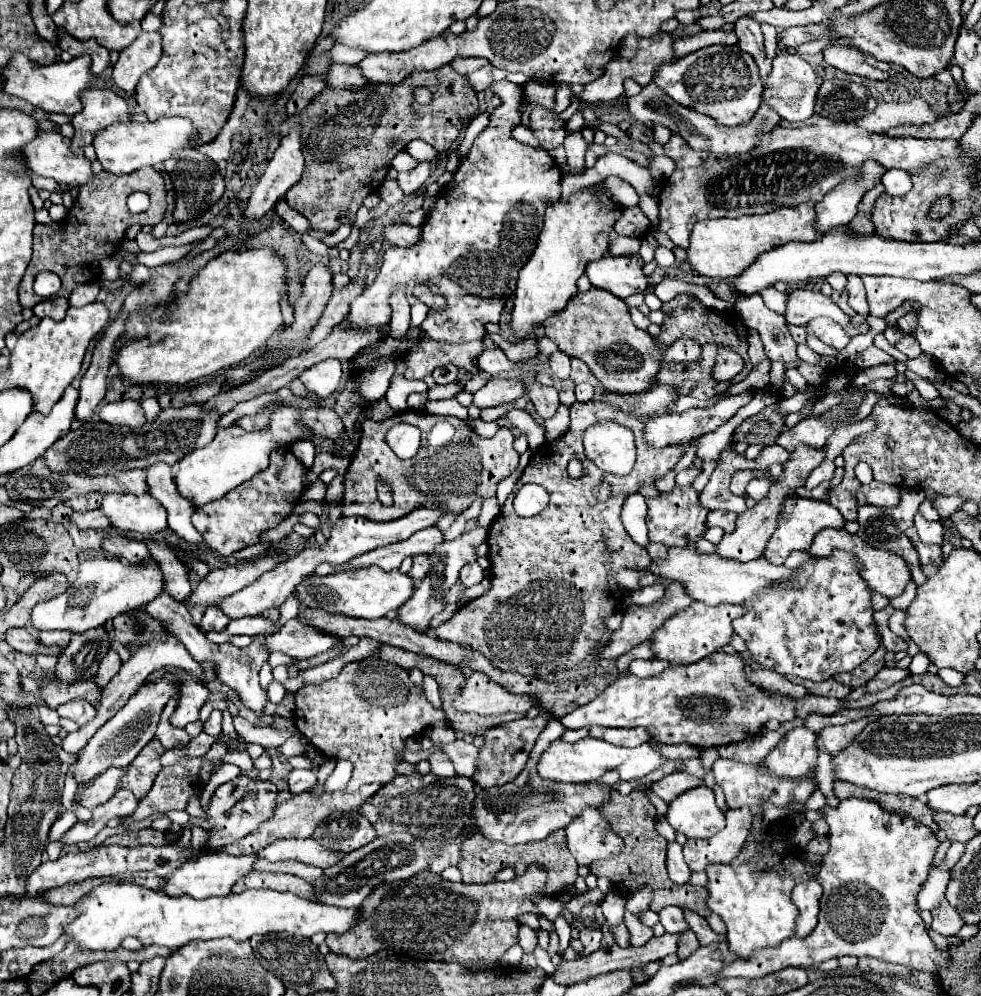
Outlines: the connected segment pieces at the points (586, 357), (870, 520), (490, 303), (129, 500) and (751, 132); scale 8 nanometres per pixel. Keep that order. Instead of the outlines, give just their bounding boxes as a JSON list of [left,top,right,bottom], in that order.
[[543,289,701,393],[857,505,919,565],[345,81,561,343],[101,493,167,535],[627,83,779,157]]

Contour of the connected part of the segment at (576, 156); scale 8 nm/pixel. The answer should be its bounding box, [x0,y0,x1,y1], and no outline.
[565,133,587,173]

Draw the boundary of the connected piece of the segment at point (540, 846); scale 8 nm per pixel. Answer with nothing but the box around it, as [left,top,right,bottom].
[457,829,579,897]

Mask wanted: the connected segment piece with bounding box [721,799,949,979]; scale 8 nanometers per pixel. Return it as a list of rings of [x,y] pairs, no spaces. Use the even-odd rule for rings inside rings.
[[[843,799],[837,807],[825,805],[825,809],[819,809],[829,825],[829,851],[821,861],[821,869],[817,873],[817,881],[823,887],[821,897],[821,911],[819,911],[819,923],[807,937],[791,937],[781,943],[777,949],[765,949],[761,953],[755,953],[749,961],[737,961],[733,967],[725,967],[723,977],[765,977],[773,971],[781,971],[781,967],[817,967],[821,961],[827,961],[831,957],[875,957],[883,959],[887,963],[899,963],[915,969],[923,969],[927,973],[937,973],[937,967],[949,965],[949,957],[943,951],[937,951],[933,941],[929,939],[923,919],[917,913],[917,889],[921,887],[921,881],[925,881],[925,873],[929,873],[931,861],[937,853],[939,841],[935,833],[913,821],[913,819],[901,819],[895,813],[883,811],[875,801],[869,799]]]

